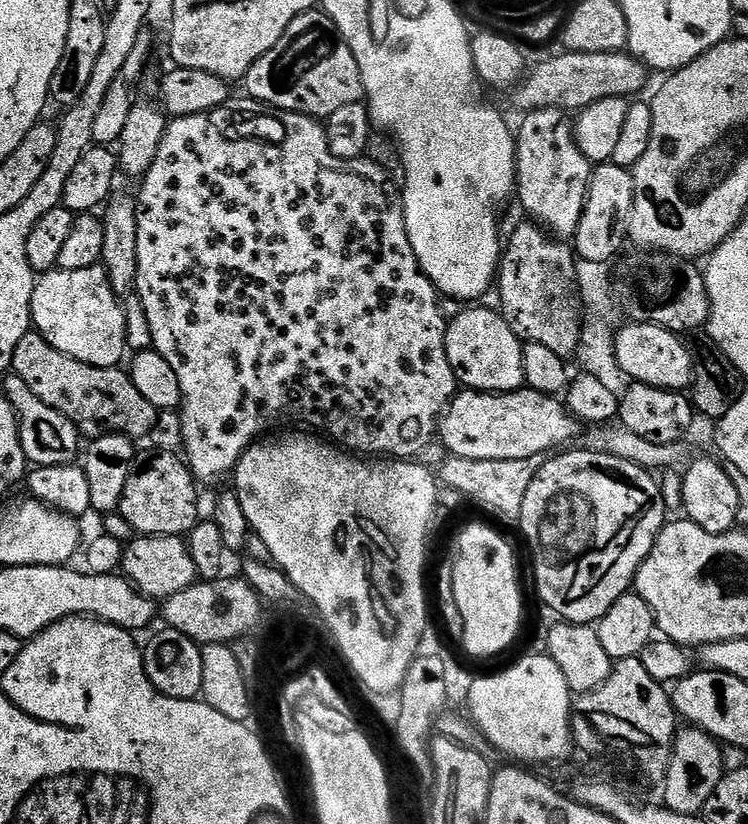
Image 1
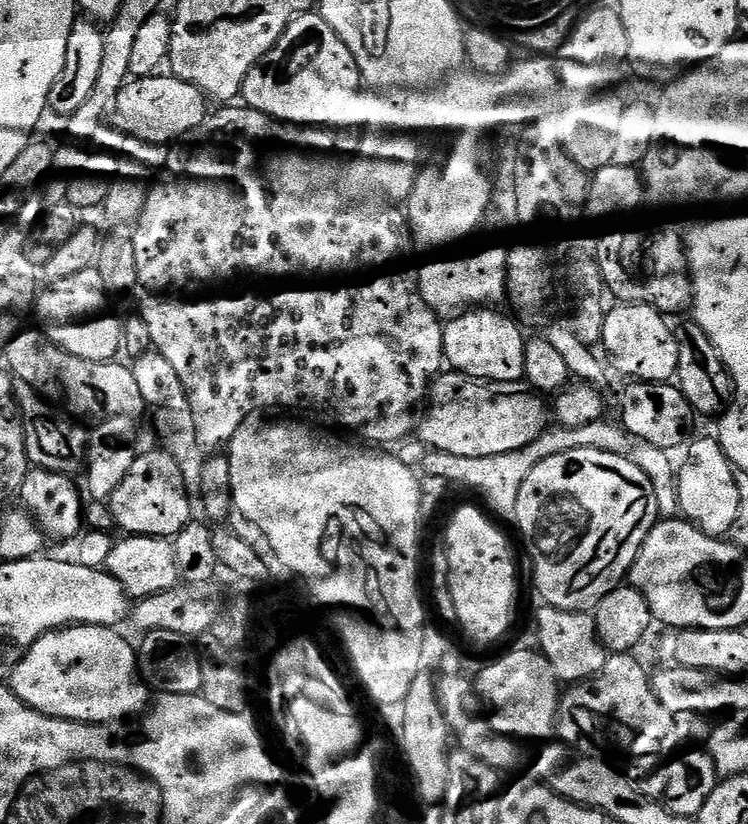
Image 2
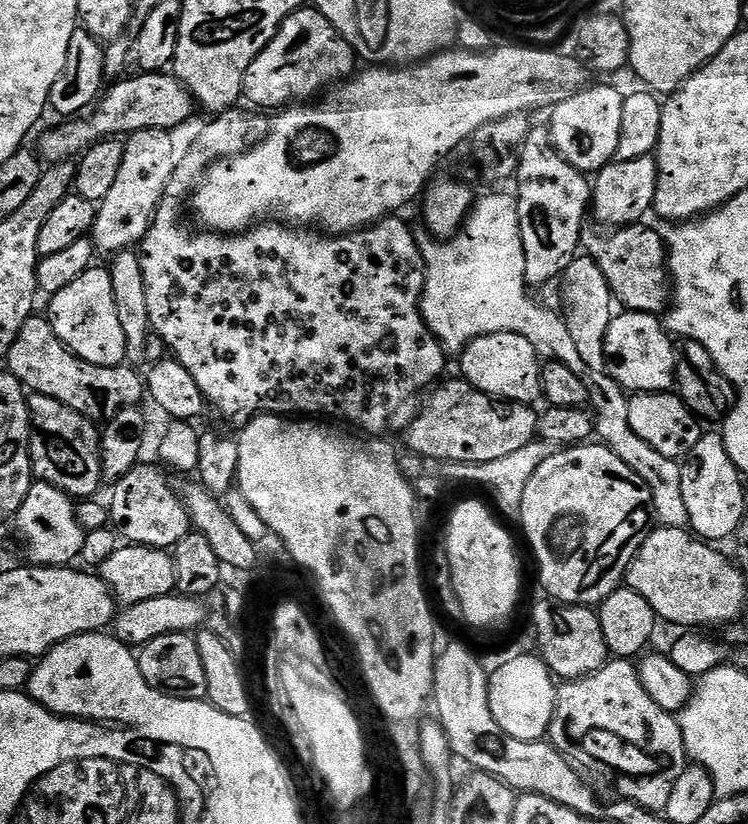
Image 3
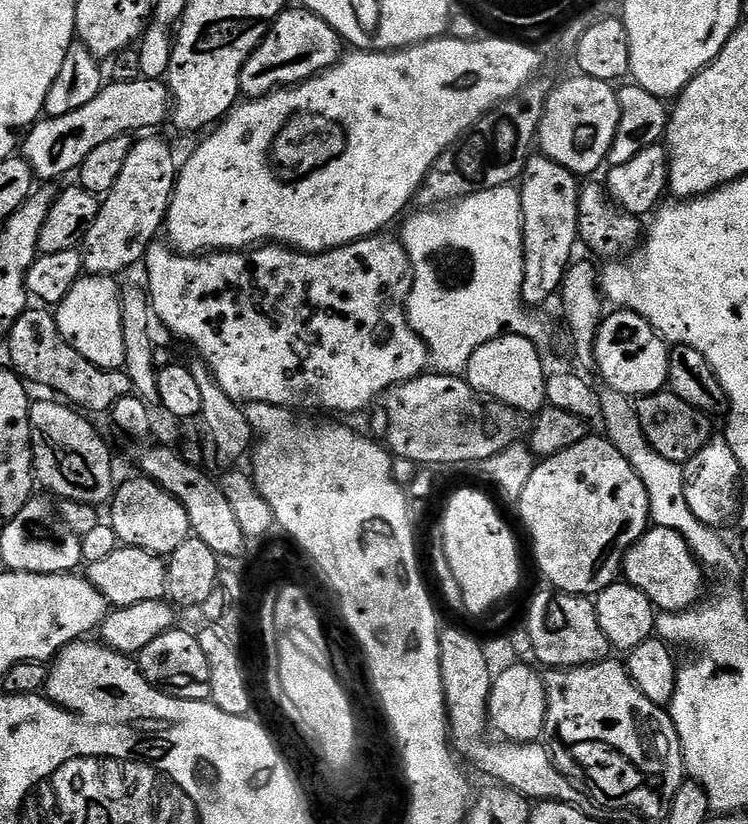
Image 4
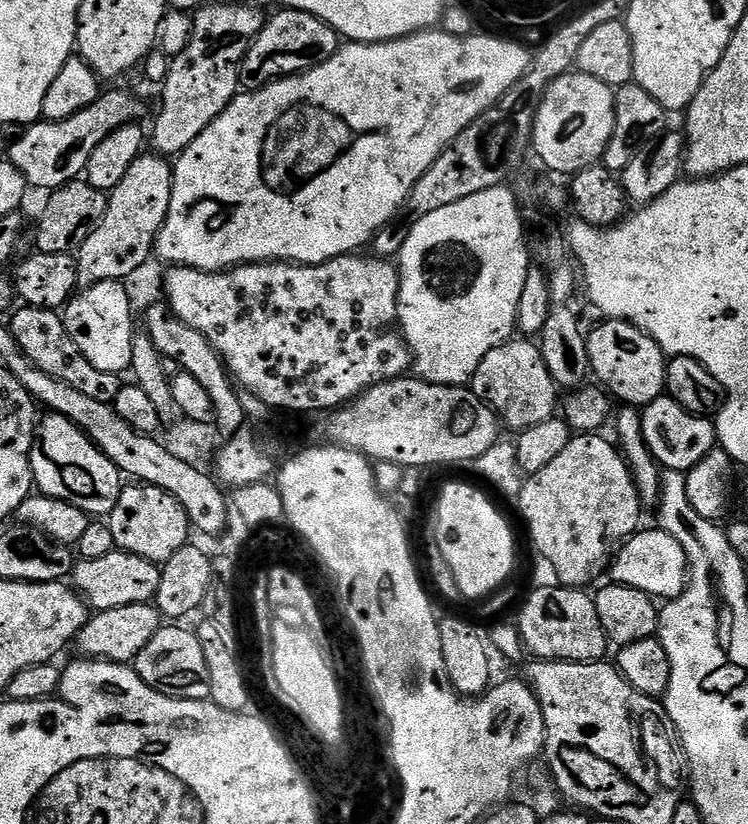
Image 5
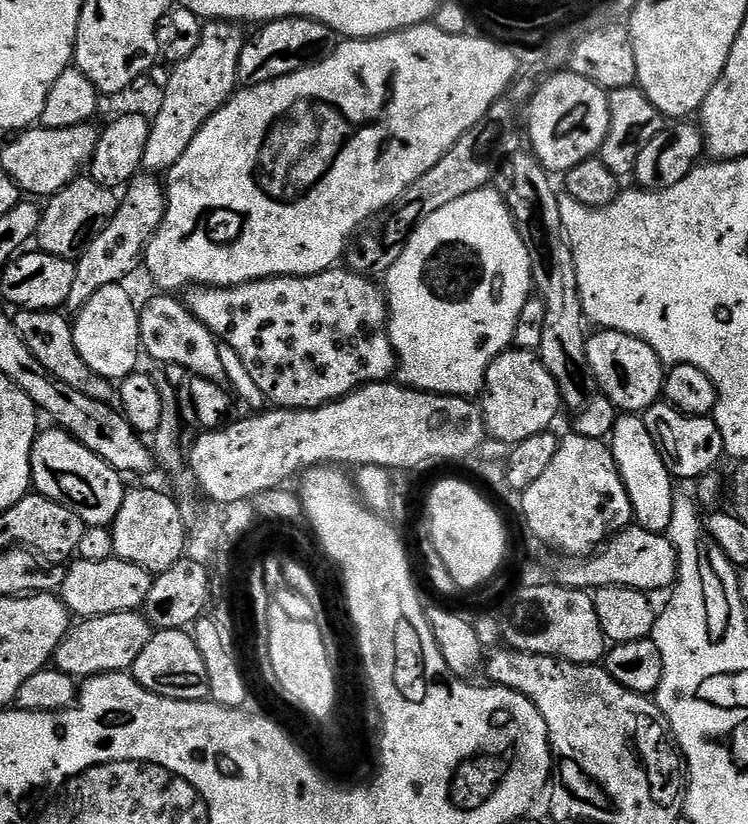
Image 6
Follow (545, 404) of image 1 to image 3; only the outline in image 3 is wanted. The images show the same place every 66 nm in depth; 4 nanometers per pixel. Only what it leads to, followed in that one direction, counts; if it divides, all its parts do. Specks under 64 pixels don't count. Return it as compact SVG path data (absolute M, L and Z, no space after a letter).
M445 379L431 389L432 397L425 402L424 409L413 418L408 428L407 447L417 456L428 462L441 460L481 464L494 462L494 458L506 458L537 439L538 412L535 407L511 402L497 403L493 397L472 387L467 380L455 379Z

